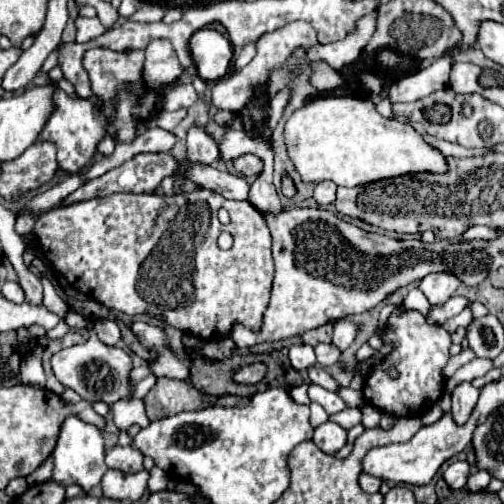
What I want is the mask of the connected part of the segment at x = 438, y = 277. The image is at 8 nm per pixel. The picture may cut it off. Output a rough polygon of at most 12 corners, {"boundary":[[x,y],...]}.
{"boundary":[[430,273],[418,285],[432,305],[460,287],[456,275]]}

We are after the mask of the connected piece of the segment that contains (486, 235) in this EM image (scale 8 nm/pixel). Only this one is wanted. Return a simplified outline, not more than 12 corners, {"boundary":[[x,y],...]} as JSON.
{"boundary":[[474,225],[462,233],[464,241],[494,239],[502,233]]}

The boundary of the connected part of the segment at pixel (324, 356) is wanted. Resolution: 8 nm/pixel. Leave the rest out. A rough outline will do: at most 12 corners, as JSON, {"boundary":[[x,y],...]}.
{"boundary":[[316,345],[318,365],[330,367],[340,357],[336,345]]}

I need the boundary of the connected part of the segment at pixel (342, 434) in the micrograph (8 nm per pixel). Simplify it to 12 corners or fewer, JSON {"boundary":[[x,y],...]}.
{"boundary":[[322,423],[312,441],[328,455],[346,445],[346,429]]}

